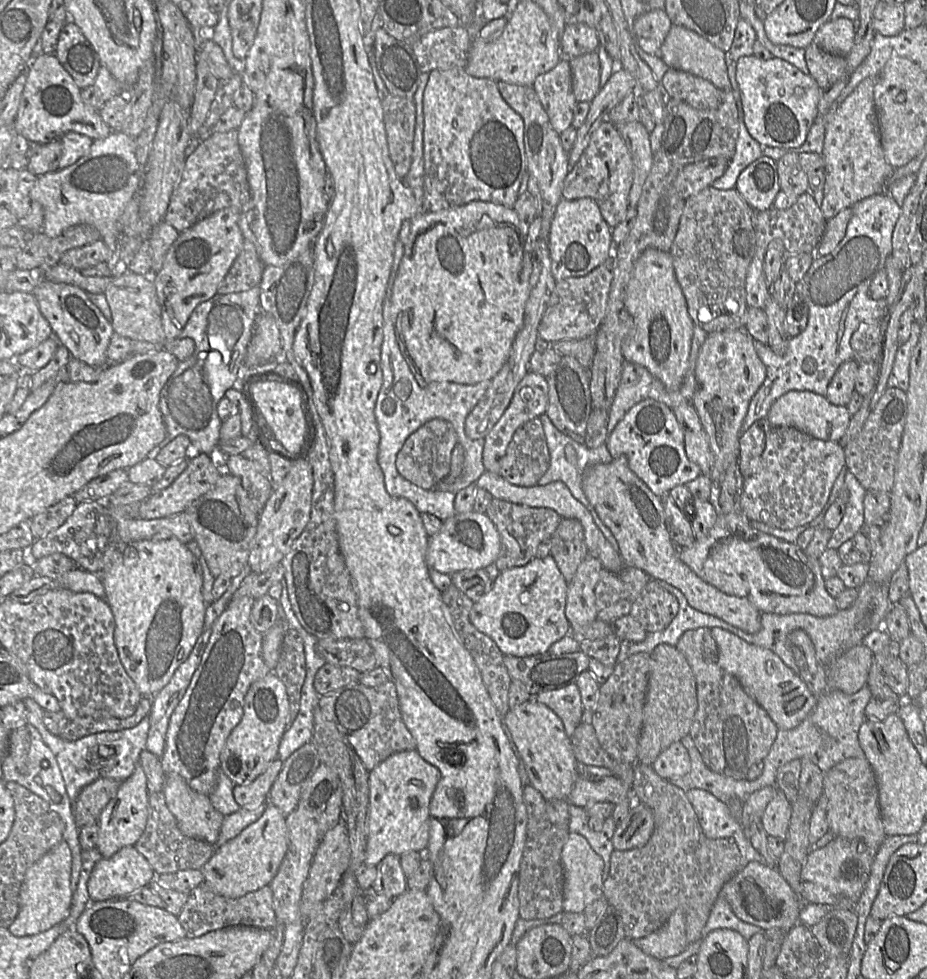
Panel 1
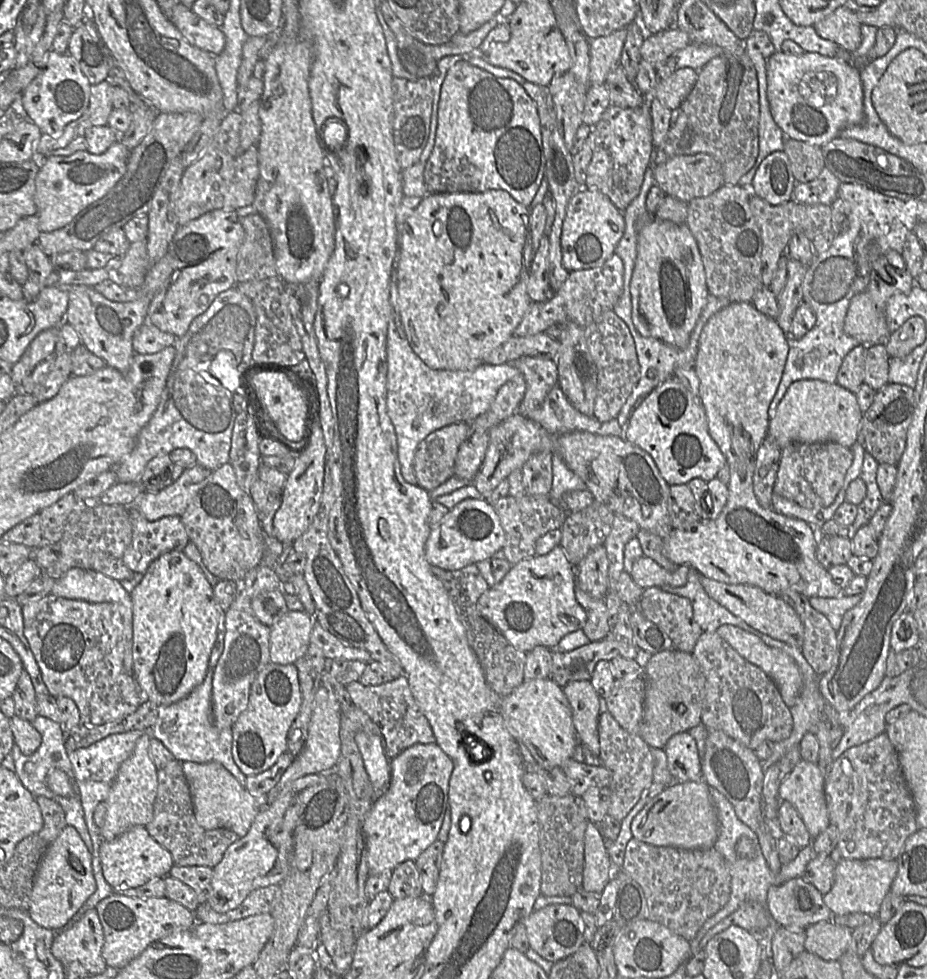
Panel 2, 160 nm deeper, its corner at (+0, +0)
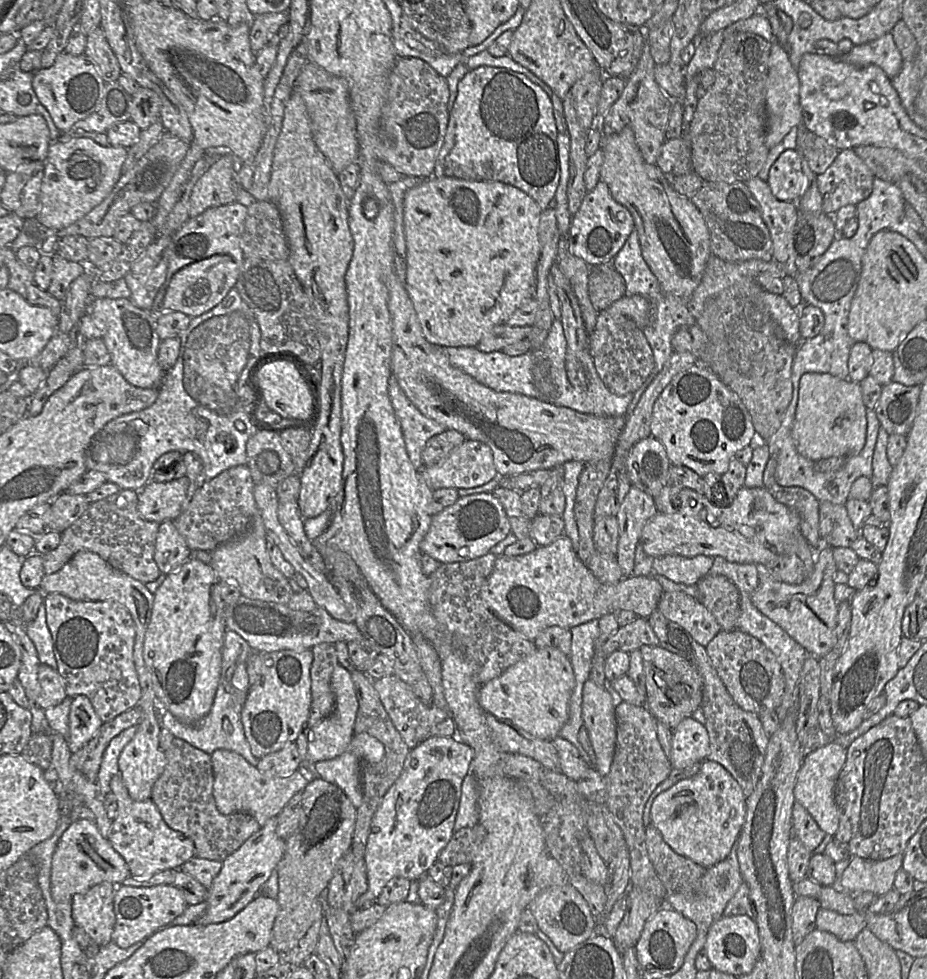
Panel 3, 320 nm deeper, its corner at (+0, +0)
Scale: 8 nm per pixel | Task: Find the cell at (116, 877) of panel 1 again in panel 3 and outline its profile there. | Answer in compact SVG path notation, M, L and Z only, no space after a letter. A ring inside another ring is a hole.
M119 773L113 776L110 785L117 798L117 811L107 839L124 858L131 876L152 876L163 870L177 870L195 857L193 841L166 824L151 798L144 801L133 800Z

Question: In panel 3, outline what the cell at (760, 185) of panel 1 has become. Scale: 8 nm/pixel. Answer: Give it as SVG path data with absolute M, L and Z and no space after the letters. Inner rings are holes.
M797 149L783 151L771 166L766 181L777 199L796 202L810 184L802 169L800 151Z

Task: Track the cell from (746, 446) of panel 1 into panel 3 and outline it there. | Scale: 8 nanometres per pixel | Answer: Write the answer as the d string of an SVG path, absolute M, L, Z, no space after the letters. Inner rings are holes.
M770 455L763 474L763 488L767 489L776 501L798 512L801 517L801 532L813 548L827 545L819 534L820 502L811 492L802 487L785 487L777 484L776 466L776 458Z

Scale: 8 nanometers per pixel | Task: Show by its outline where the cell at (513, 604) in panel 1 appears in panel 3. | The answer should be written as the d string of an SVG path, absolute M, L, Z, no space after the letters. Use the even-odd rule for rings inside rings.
M564 533L546 546L517 556L498 556L482 586L481 597L487 607L525 638L534 639L547 627L570 629L620 610L633 611L648 618L657 611L664 593L654 576L633 576L618 584L601 583L580 560L571 539Z

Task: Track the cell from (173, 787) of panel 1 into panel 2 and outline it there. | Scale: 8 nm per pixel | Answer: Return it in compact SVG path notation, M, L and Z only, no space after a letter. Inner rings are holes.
M182 762L182 768L189 785L197 823L205 829L225 828L239 837L246 835L255 816L264 808L262 800L252 795L219 762Z

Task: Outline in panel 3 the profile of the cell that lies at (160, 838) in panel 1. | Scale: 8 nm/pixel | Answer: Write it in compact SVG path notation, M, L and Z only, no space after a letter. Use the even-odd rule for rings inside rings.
M174 737L165 755L166 766L153 785L151 799L169 827L193 841L195 857L223 861L256 833L261 824L248 813L222 814L218 811L213 797L210 754Z

